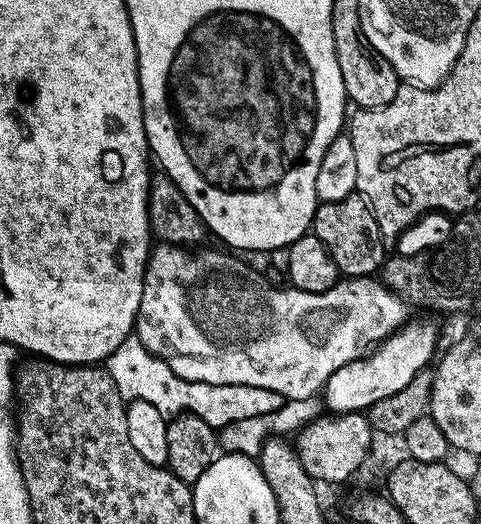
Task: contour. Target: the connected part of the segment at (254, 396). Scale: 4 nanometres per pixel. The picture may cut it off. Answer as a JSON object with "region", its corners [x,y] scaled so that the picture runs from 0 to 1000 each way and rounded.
{"region":[[[285,660],[283,668],[283,748],[281,760],[312,765],[345,796],[376,786],[407,790],[447,819],[495,811],[511,796],[545,796],[570,788],[584,773],[578,750],[561,742],[536,742],[528,735],[437,735],[405,731],[370,719],[335,685],[312,676],[304,664]]]}

